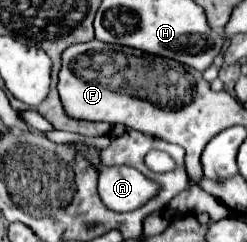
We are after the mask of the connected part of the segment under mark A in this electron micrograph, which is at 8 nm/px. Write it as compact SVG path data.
M71 142L71 144L99 172L97 188L107 208L115 212L131 212L159 194L161 186L155 180L145 178L139 170L131 166L103 166L99 158L99 152L101 152L99 148L87 146L81 142Z

